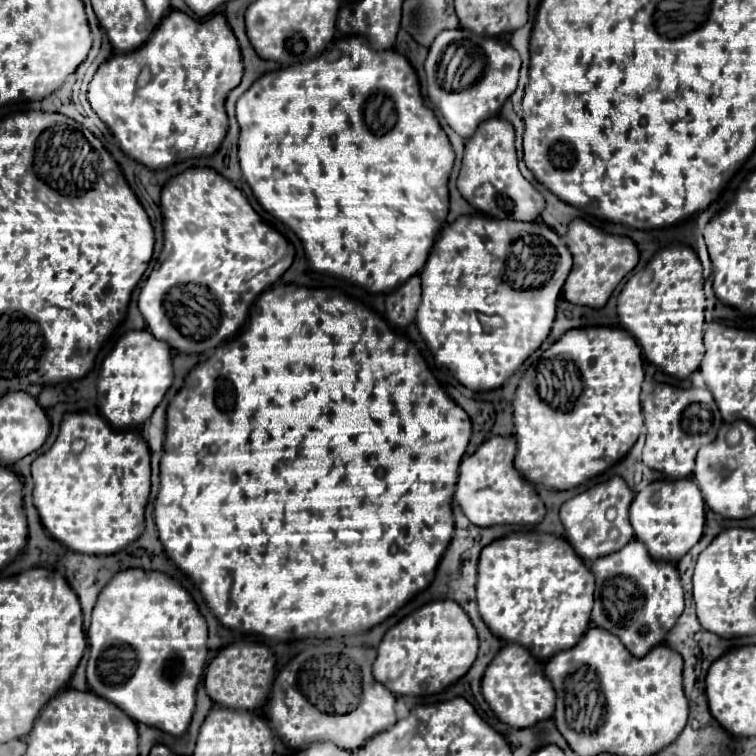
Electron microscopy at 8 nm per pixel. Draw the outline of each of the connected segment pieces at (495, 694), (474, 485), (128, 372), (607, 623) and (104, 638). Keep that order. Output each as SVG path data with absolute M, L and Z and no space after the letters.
M507 644L501 648L501 652L493 658L493 664L485 670L481 688L495 716L513 728L529 728L553 716L555 690L543 672L543 664L519 644Z
M491 436L475 454L465 456L459 466L459 482L455 502L475 526L495 524L539 524L545 516L545 506L533 488L513 466L517 444L513 436Z
M147 330L127 332L115 346L115 350L105 358L103 370L99 374L97 396L103 418L113 428L141 426L163 400L165 392L173 382L171 348L169 344L157 340Z
M631 540L619 552L597 558L591 564L591 572L595 574L595 582L597 582L595 606L593 606L593 614L591 614L591 620L595 626L617 636L623 642L623 646L637 658L645 656L653 646L657 646L665 640L665 634L673 628L673 624L677 622L677 618L683 612L683 588L681 588L681 580L679 580L679 572L675 568L675 564L653 560L649 556L645 544L641 544L639 540Z
M139 568L117 572L101 590L86 632L89 645L87 684L91 692L113 702L135 722L181 736L195 710L195 692L207 665L208 626L199 614L189 592L163 572L145 572Z

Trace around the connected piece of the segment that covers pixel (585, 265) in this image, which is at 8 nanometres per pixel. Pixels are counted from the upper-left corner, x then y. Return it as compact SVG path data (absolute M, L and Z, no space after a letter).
M577 218L569 224L569 232L565 236L565 244L573 254L573 270L563 286L563 298L571 304L589 306L589 308L603 308L617 288L617 284L637 266L639 250L635 242L627 236L607 234L589 222Z

